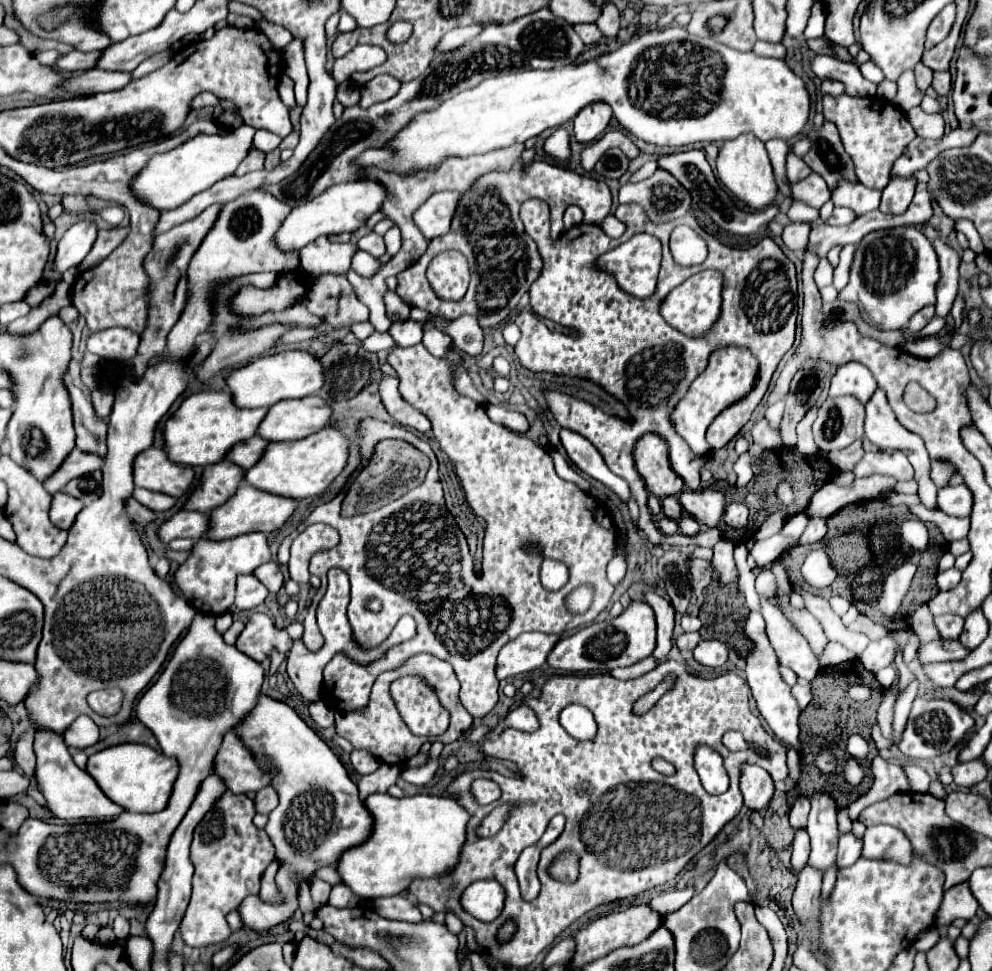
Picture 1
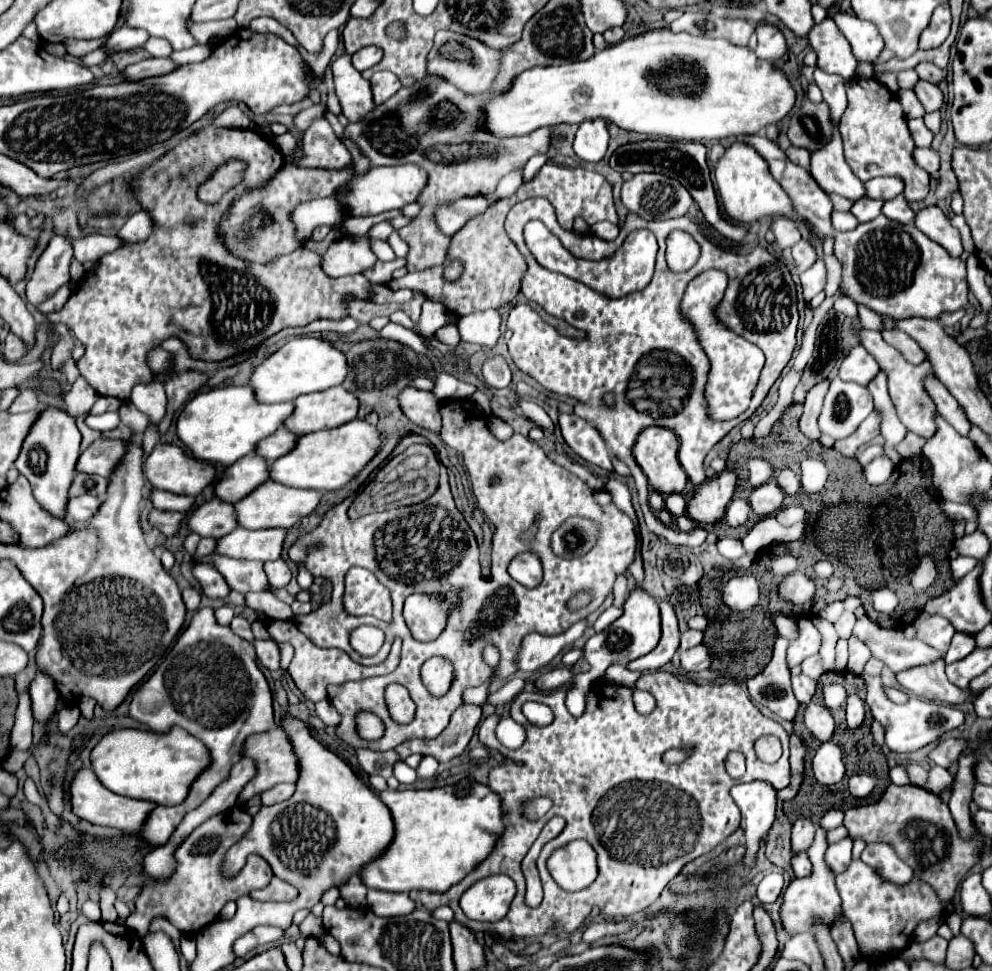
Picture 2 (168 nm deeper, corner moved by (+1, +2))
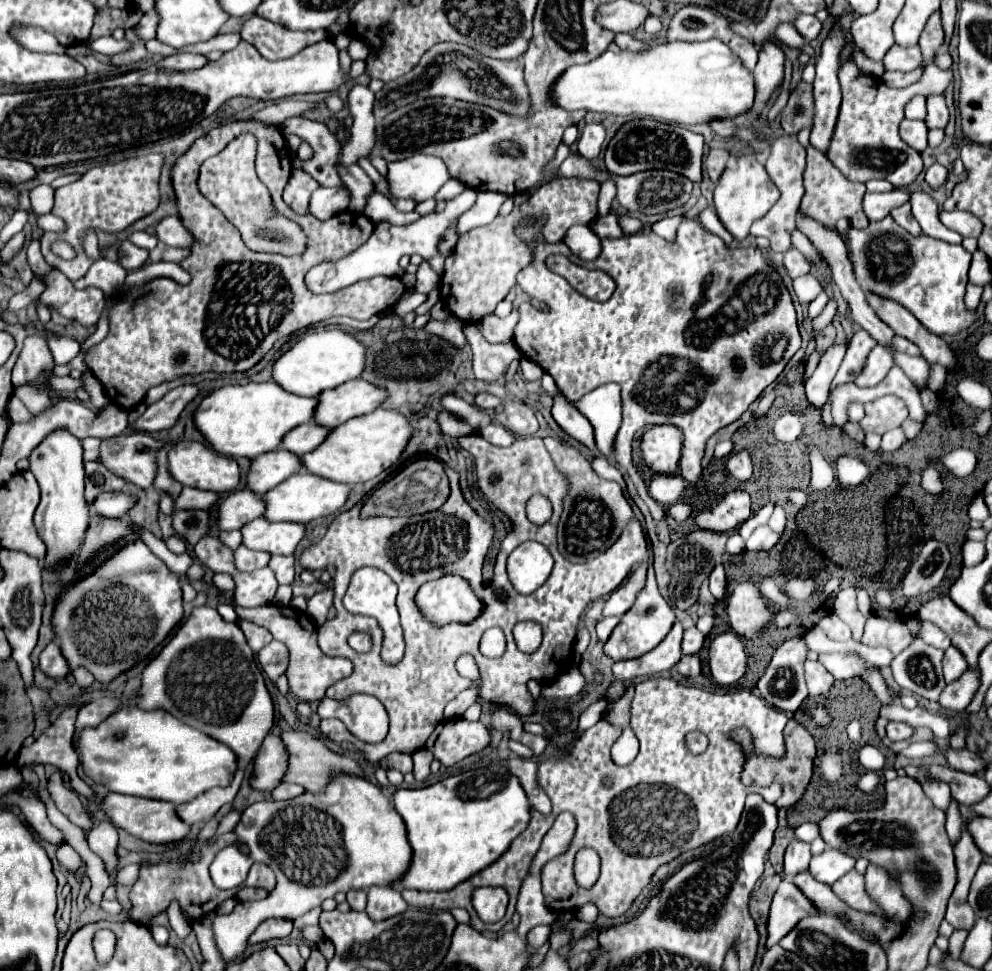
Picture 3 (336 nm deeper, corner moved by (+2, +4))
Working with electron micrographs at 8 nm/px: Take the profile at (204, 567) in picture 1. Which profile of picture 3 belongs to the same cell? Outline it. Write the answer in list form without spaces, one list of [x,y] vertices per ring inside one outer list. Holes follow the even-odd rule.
[[[256,519],[244,525],[242,545],[256,551],[266,551],[270,555],[292,555],[298,541],[304,535],[302,523],[268,523],[266,519]]]

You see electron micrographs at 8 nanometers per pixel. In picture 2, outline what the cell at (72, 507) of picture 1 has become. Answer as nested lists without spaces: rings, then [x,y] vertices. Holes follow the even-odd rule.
[[[81,495],[81,497],[73,497],[69,499],[69,505],[67,505],[67,517],[71,521],[89,521],[101,507],[101,499],[99,497],[93,497],[93,495]]]

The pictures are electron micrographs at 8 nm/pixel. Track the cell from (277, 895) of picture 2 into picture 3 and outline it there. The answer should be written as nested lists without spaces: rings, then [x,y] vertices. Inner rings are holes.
[[[240,887],[240,891],[236,893],[238,901],[250,901],[250,899],[264,899],[268,897],[270,891],[260,889],[260,887]]]

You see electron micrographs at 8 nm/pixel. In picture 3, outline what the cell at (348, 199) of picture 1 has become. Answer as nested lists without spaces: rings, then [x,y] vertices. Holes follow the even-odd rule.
[[[414,155],[402,161],[388,163],[386,183],[394,199],[426,201],[450,179],[444,161],[428,155]]]

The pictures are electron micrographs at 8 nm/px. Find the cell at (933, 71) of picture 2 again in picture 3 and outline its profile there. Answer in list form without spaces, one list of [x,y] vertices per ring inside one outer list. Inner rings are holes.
[[[892,45],[892,49],[884,57],[884,67],[894,71],[914,71],[920,65],[922,65],[922,53],[918,45],[908,49],[900,49],[898,45]]]

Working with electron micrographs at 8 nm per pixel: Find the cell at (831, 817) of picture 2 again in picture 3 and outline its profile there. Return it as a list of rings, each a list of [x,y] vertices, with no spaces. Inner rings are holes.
[[[802,823],[802,825],[796,829],[796,837],[802,839],[802,841],[806,841],[806,843],[812,843],[818,835],[820,835],[818,823]]]

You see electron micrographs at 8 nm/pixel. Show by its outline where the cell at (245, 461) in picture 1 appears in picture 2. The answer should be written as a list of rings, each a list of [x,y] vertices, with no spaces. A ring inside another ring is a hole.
[[[287,427],[277,429],[273,435],[269,435],[267,439],[263,439],[257,447],[257,455],[263,455],[267,461],[275,461],[281,455],[293,451],[293,447],[297,445],[299,435],[293,435],[293,431],[289,431]]]

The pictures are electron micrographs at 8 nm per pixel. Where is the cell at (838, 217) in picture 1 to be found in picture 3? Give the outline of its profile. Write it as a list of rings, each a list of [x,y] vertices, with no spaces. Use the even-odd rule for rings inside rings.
[[[894,189],[888,193],[866,193],[864,195],[864,213],[870,221],[886,217],[892,207],[908,201],[908,193],[902,189]]]

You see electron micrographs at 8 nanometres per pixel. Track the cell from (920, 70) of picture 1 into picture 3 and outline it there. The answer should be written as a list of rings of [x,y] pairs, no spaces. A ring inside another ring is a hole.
[[[930,95],[926,99],[926,105],[928,105],[928,115],[926,115],[928,129],[934,129],[934,127],[944,129],[948,123],[948,117],[950,117],[944,95]]]

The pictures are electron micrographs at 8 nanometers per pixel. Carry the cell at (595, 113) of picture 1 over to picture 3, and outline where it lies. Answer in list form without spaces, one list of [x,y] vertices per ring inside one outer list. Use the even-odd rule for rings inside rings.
[[[586,123],[576,141],[578,153],[586,159],[596,159],[602,151],[604,139],[606,139],[606,131],[604,131],[602,123]]]

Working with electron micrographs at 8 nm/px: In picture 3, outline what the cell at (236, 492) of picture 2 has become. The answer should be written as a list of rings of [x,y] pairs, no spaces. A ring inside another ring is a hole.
[[[276,449],[252,459],[252,465],[244,477],[244,485],[254,495],[262,495],[284,479],[288,479],[290,475],[298,473],[300,469],[300,459],[294,453]]]

